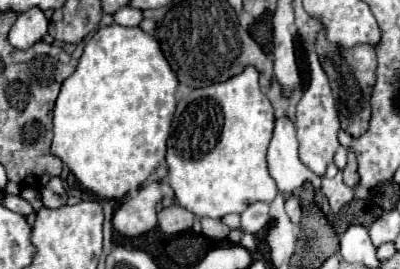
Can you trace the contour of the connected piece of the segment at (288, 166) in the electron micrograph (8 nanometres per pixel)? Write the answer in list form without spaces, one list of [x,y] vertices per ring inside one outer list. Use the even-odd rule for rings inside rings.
[[[287,117],[275,121],[273,139],[267,151],[267,163],[271,177],[275,179],[279,193],[285,199],[295,195],[307,177],[313,177],[313,173],[297,157],[295,125]]]

